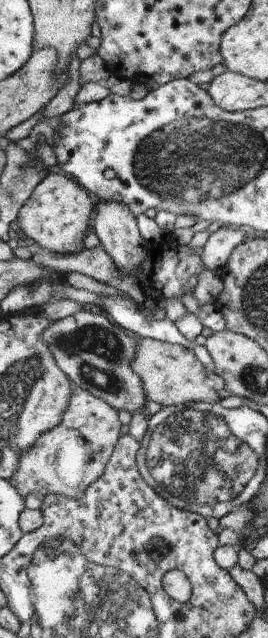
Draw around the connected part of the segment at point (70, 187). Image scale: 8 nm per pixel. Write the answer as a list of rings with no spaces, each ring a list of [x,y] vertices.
[[[48,170],[42,180],[33,188],[27,201],[19,208],[17,221],[21,233],[34,241],[35,245],[58,254],[73,254],[83,250],[83,239],[87,234],[87,223],[91,213],[91,201],[85,189],[60,173]]]

